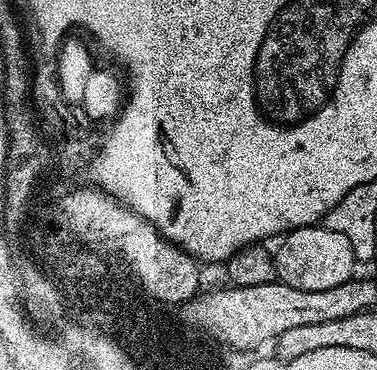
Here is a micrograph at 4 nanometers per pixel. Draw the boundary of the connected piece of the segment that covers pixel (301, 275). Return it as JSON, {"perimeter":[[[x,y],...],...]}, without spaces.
{"perimeter":[[[319,225],[291,229],[283,237],[284,242],[274,252],[275,277],[292,289],[316,292],[342,285],[353,277],[356,261],[352,244],[344,234]]]}

